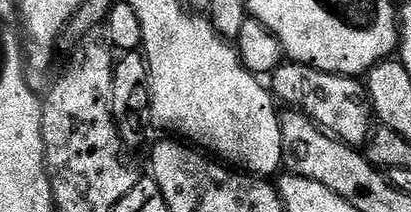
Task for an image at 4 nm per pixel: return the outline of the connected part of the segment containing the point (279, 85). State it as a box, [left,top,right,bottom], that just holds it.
[269,61,373,147]

